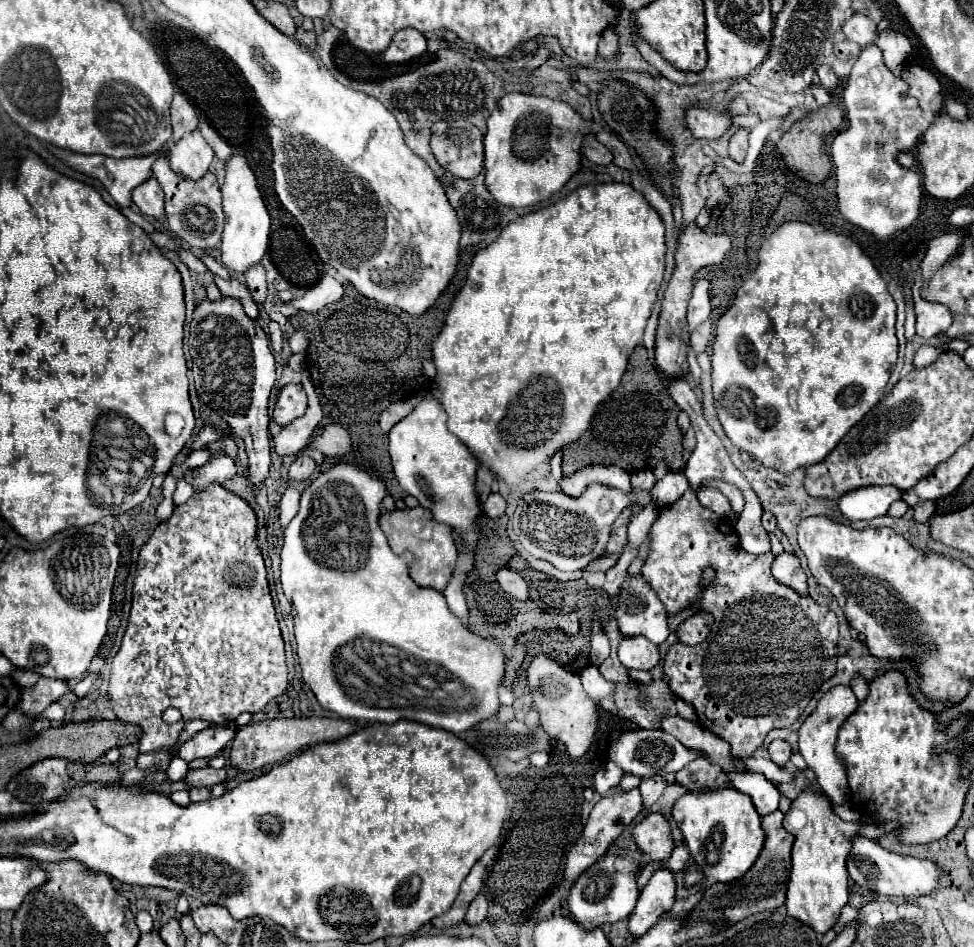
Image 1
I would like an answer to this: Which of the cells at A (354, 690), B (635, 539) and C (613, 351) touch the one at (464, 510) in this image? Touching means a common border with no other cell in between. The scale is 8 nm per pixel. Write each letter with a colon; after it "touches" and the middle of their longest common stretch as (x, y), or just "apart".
A: touches (452, 613)
B: apart
C: touches (452, 432)

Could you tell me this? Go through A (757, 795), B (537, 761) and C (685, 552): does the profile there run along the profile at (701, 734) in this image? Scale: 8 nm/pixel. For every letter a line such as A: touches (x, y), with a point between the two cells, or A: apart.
A: touches (735, 771)
B: apart
C: touches (716, 735)

